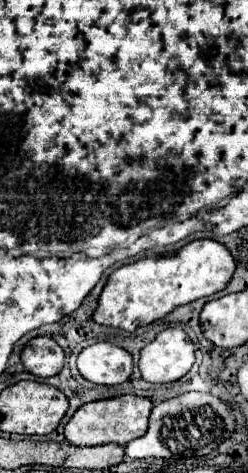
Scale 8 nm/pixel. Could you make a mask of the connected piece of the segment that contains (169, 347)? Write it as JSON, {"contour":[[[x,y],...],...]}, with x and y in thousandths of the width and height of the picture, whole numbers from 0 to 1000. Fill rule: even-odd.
{"contour":[[[669,693],[565,744],[556,778],[589,808],[726,803],[782,770],[782,732],[734,693]]]}

